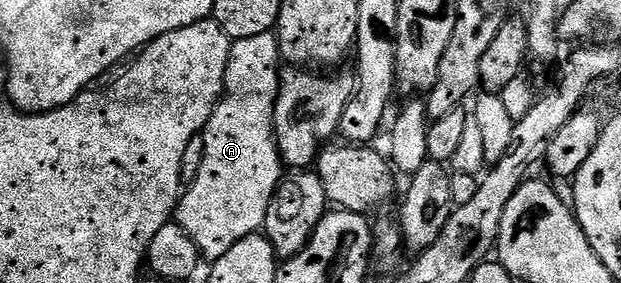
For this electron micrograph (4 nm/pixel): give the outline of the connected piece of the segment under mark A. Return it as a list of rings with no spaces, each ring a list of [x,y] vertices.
[[[275,31],[257,37],[245,37],[232,42],[229,61],[225,69],[223,95],[215,107],[213,117],[201,134],[204,139],[204,156],[197,177],[186,184],[175,209],[174,222],[178,223],[197,245],[204,260],[214,261],[225,257],[237,241],[256,234],[262,228],[271,199],[281,182],[279,147],[275,144],[275,102],[279,96],[281,56],[279,37]]]

